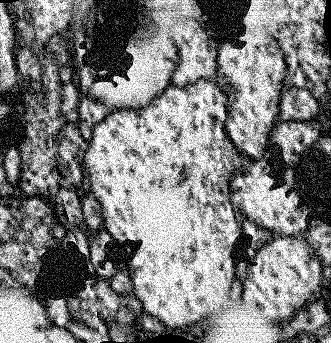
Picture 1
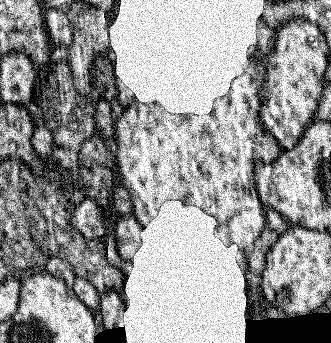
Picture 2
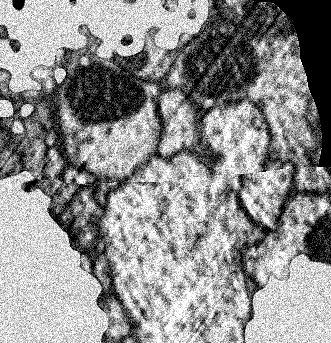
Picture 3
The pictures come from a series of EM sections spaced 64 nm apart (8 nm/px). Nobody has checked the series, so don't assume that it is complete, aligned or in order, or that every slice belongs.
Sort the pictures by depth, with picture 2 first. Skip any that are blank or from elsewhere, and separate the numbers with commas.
2, 1, 3

